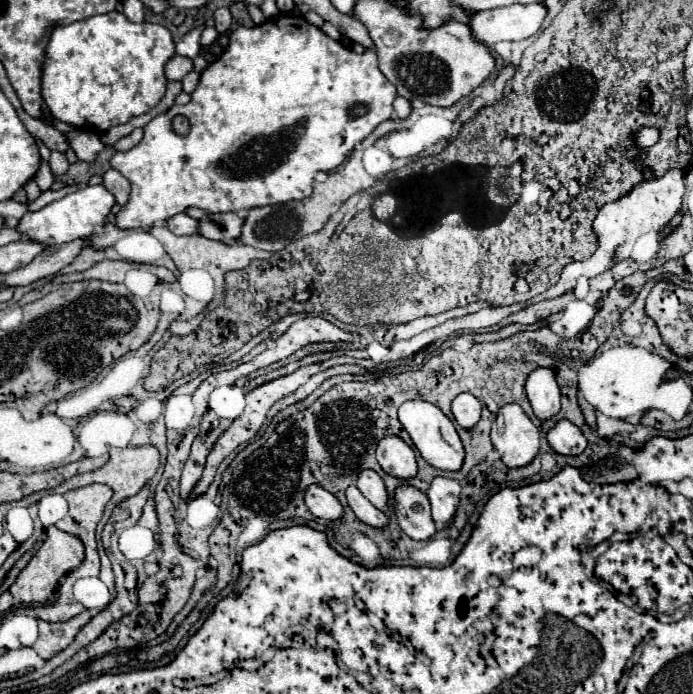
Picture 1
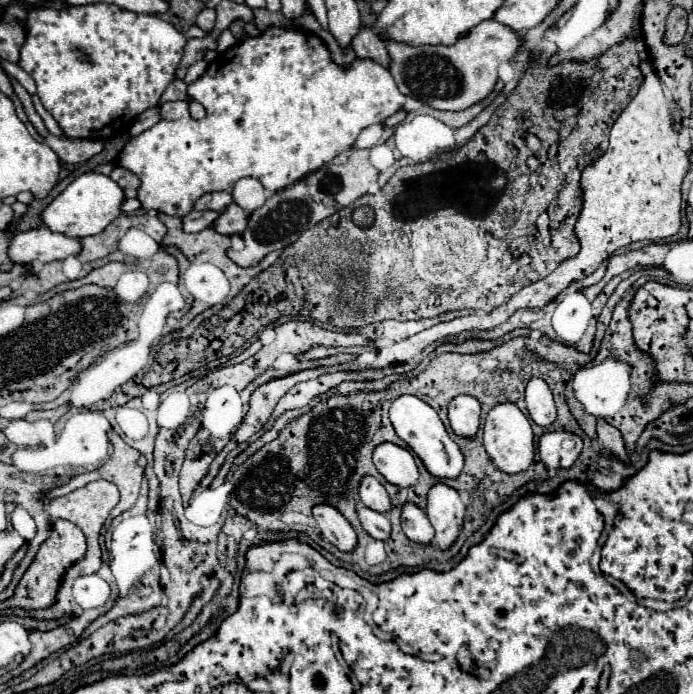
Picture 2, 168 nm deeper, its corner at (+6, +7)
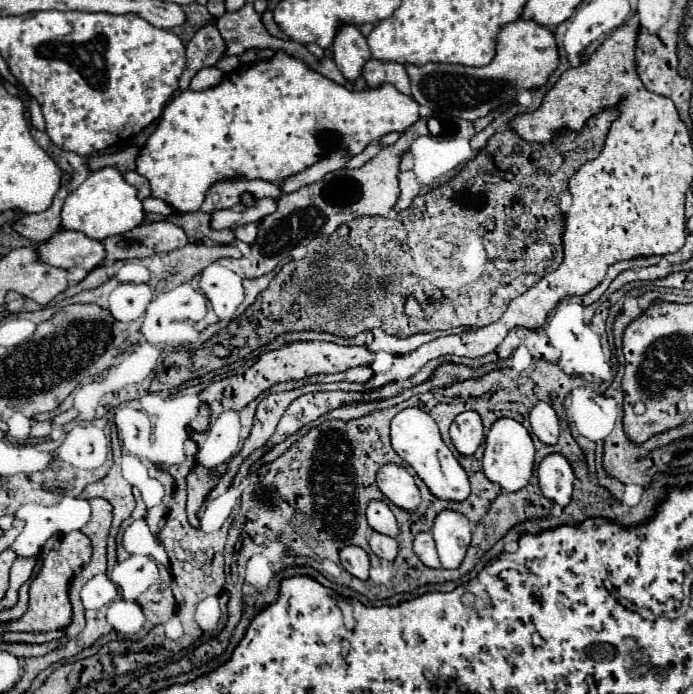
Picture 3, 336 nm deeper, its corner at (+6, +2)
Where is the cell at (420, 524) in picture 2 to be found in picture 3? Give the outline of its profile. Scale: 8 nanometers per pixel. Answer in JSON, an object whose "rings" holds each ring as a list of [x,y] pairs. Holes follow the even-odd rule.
{"rings":[[[418,533],[414,539],[414,553],[420,557],[420,561],[430,567],[430,569],[438,569],[440,561],[436,555],[436,547],[434,547],[434,539],[430,533]]]}

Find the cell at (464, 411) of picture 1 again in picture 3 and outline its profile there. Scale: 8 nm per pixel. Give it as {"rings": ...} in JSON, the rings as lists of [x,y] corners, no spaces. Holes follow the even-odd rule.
{"rings":[[[464,411],[460,413],[450,427],[450,437],[460,455],[474,455],[480,443],[484,441],[484,431],[482,431],[482,419],[474,411]]]}

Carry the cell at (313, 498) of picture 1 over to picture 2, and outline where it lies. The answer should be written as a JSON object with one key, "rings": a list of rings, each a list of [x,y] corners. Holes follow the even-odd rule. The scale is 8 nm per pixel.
{"rings":[[[314,504],[312,518],[316,520],[322,536],[344,552],[356,546],[356,532],[350,522],[330,504]]]}

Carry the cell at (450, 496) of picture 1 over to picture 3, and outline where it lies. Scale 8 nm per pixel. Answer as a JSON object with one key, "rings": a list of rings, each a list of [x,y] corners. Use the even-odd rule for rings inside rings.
{"rings":[[[440,511],[432,527],[432,537],[442,567],[458,569],[470,547],[472,523],[458,511]]]}

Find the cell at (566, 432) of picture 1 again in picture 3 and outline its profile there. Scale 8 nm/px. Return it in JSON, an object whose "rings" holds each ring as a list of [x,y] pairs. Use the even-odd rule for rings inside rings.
{"rings":[[[558,453],[544,457],[538,467],[538,485],[546,499],[558,503],[564,509],[572,501],[574,473],[570,463]]]}

